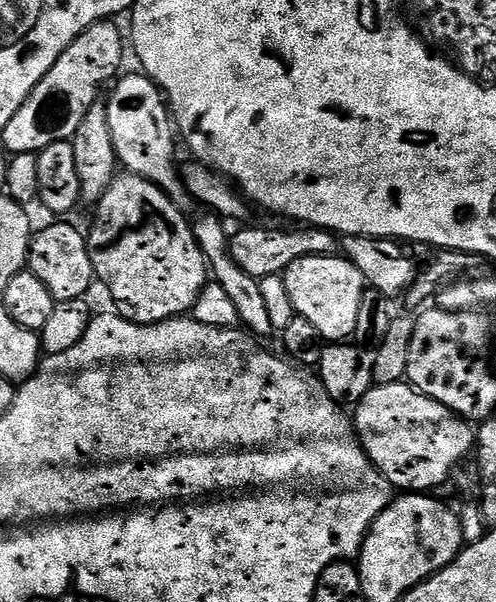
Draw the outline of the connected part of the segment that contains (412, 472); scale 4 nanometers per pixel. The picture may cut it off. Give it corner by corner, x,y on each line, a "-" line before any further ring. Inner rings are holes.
403,381
371,387
352,411
356,438
391,488
402,493
430,493
453,476
466,454
476,447
476,431
467,420
421,395

